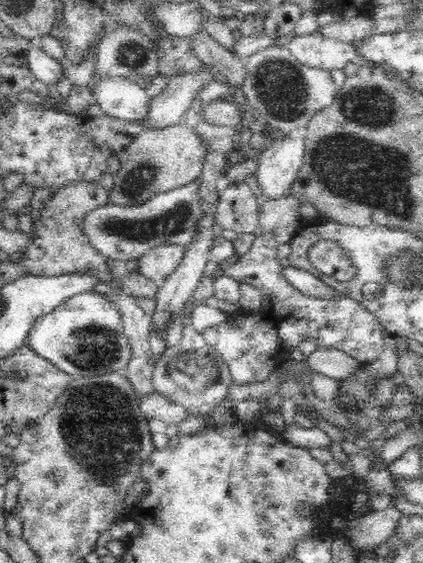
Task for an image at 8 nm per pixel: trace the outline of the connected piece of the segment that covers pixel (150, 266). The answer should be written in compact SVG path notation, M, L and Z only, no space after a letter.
M165 244L150 249L139 259L141 273L162 284L182 266L187 252L188 248L179 244Z

